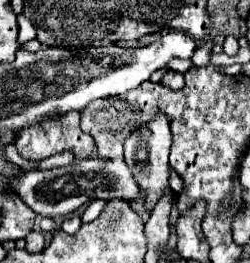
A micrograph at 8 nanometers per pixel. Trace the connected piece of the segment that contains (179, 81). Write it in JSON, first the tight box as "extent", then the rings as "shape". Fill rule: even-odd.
{"extent":[161,71,185,89],"shape":[[[167,71],[165,77],[161,79],[161,83],[167,85],[167,87],[171,87],[171,89],[183,89],[183,87],[185,87],[185,79],[183,79],[183,75],[177,73],[177,71]]]}

